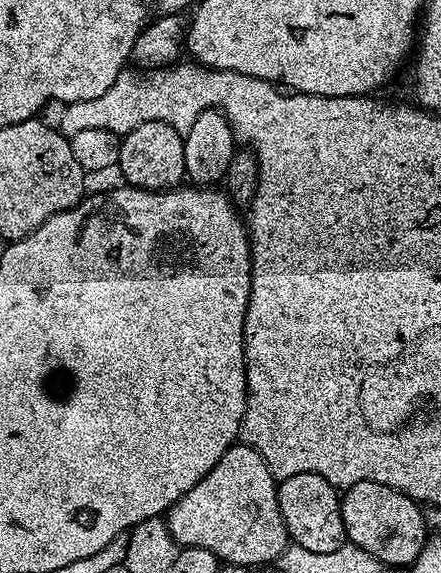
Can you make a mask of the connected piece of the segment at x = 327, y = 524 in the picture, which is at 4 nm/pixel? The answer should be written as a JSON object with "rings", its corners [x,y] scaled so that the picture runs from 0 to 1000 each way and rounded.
{"rings":[[[673,827],[660,834],[637,836],[630,841],[630,878],[635,880],[635,901],[644,901],[649,930],[664,951],[698,956],[698,963],[762,963],[762,956],[771,956],[787,944],[769,857],[726,829]]]}

